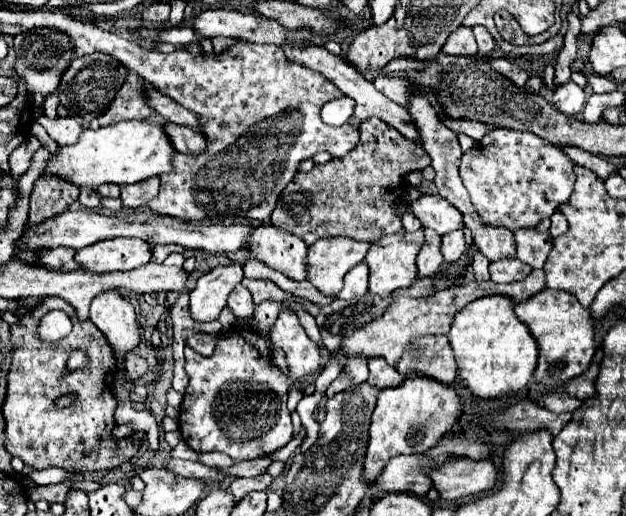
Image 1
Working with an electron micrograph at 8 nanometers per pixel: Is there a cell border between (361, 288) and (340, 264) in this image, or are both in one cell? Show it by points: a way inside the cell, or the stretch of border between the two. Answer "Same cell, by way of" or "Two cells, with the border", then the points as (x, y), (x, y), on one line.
Two cells, with the border (337, 297), (343, 288), (344, 276), (354, 266), (365, 261)

